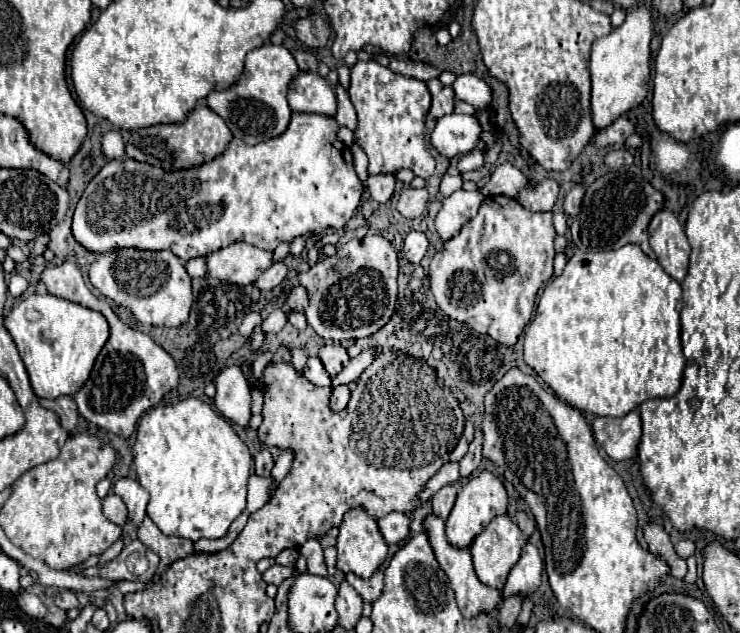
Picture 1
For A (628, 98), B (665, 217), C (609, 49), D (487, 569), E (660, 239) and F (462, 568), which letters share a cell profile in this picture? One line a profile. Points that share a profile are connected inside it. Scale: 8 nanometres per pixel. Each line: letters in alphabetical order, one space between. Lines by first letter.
A C
B E
D
F

